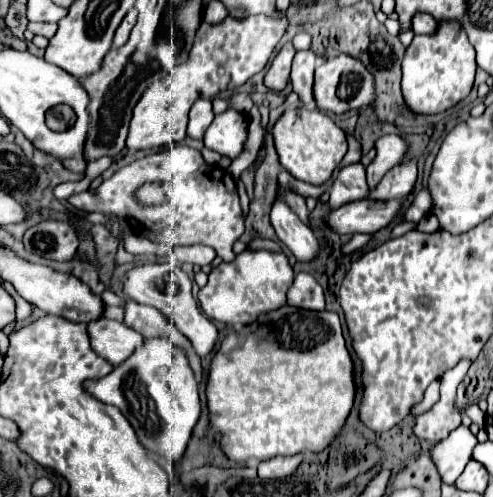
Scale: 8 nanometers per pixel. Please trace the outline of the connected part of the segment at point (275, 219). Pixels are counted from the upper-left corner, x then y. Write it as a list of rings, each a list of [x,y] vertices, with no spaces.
[[[275,202],[271,208],[271,224],[279,236],[279,240],[293,252],[293,256],[299,262],[313,262],[321,246],[309,226],[305,226],[297,214],[285,204],[285,202]]]

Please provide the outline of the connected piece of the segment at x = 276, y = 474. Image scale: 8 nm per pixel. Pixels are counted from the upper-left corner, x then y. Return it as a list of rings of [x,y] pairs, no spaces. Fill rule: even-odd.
[[[297,454],[297,456],[277,456],[277,458],[271,458],[271,460],[263,460],[259,464],[259,476],[263,480],[273,480],[273,478],[285,478],[289,476],[291,472],[297,470],[297,466],[301,464],[303,460],[303,454]]]

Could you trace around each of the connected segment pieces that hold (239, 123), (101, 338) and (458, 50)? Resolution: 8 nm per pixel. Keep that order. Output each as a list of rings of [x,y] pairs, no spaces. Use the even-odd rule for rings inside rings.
[[[229,108],[223,114],[215,116],[213,124],[207,128],[203,142],[209,150],[215,150],[221,156],[235,160],[243,152],[247,136],[249,136],[247,116]]]
[[[109,318],[89,322],[87,330],[93,350],[115,366],[127,360],[127,356],[131,356],[131,352],[135,352],[135,348],[139,348],[139,344],[145,340],[133,328],[127,328],[125,324]]]
[[[439,22],[439,28],[435,34],[431,36],[415,36],[411,46],[407,48],[407,54],[403,58],[403,82],[401,82],[401,90],[403,90],[403,98],[407,100],[407,106],[413,108],[415,114],[439,114],[445,112],[449,108],[453,108],[457,102],[461,102],[463,98],[469,96],[471,88],[473,88],[473,80],[475,80],[475,50],[467,40],[467,34],[463,32],[463,28],[455,22]]]

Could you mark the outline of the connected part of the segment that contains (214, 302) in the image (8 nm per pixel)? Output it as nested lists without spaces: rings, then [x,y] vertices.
[[[245,250],[231,262],[221,262],[217,268],[211,270],[209,282],[199,290],[197,298],[203,312],[221,324],[227,326],[241,326],[251,324],[255,316],[261,312],[273,312],[287,304],[287,290],[295,280],[295,272],[283,252],[269,252],[269,250]]]

